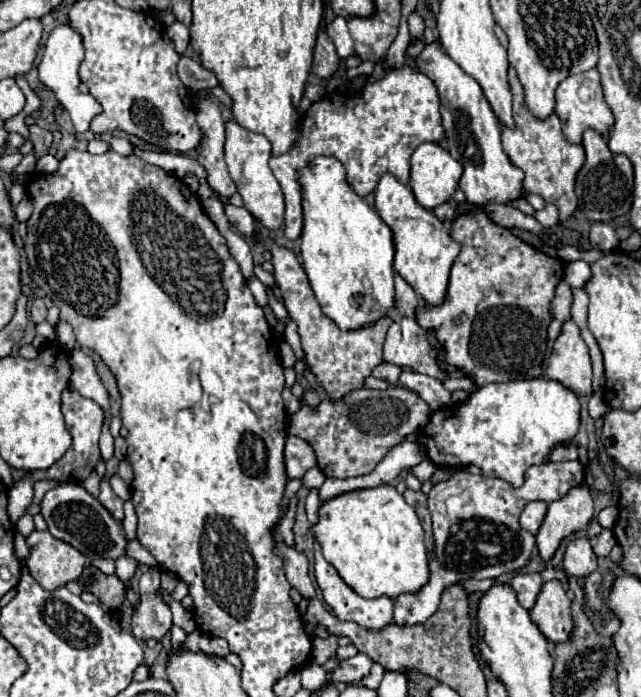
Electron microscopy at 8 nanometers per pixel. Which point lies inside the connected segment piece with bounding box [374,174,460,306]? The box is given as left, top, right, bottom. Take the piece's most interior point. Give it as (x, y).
(425, 252)

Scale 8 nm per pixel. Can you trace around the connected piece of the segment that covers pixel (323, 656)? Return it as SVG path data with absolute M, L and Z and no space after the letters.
M330 636L328 640L320 640L320 638L314 638L312 640L312 662L316 664L324 664L330 654L334 652L334 636Z

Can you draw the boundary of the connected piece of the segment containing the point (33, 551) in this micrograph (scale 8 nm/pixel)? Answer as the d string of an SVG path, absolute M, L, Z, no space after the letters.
M34 530L26 542L30 548L28 570L42 588L58 590L80 578L86 558L76 548L52 538L48 530Z

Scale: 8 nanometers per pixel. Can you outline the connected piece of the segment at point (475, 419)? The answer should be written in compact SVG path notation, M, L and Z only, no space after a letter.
M538 376L478 388L466 402L434 412L418 440L424 444L434 466L476 464L482 468L482 474L520 486L530 466L548 462L554 446L570 442L576 436L578 420L578 394L558 380Z

